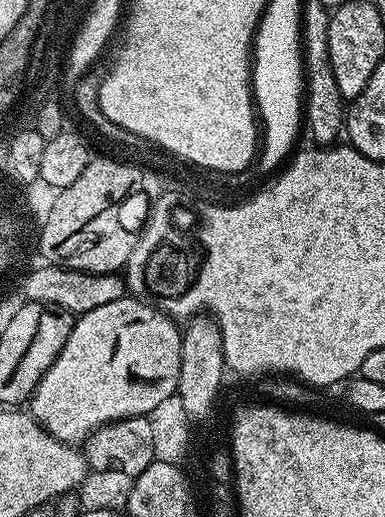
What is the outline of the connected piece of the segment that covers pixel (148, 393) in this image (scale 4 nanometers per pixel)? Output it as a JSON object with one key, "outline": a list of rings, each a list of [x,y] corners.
{"outline":[[[126,295],[115,299],[115,303],[82,313],[74,320],[63,351],[59,351],[55,363],[51,363],[27,402],[28,412],[55,439],[76,446],[86,441],[89,434],[110,425],[112,421],[146,416],[163,399],[177,392],[182,330],[168,312],[161,310],[160,313],[149,303],[148,300]]]}

